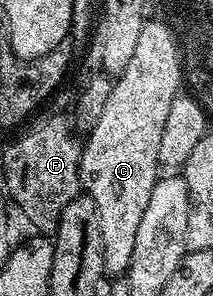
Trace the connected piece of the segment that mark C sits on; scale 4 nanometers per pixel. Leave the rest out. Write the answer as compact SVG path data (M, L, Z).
M146 20L139 34L139 43L127 67L115 77L103 113L84 138L81 150L81 187L97 208L99 235L103 239L103 263L109 275L124 274L131 263L131 251L135 251L135 234L139 232L139 219L143 219L143 211L147 211L147 202L151 199L151 191L159 176L159 142L163 127L167 123L171 103L183 89L181 46L177 44L177 36L172 28L164 20L161 21Z

